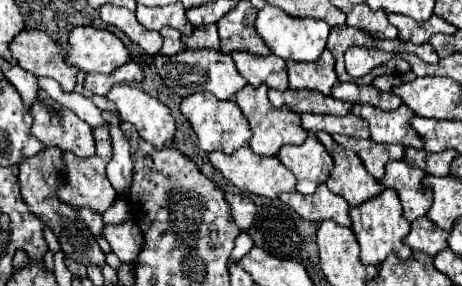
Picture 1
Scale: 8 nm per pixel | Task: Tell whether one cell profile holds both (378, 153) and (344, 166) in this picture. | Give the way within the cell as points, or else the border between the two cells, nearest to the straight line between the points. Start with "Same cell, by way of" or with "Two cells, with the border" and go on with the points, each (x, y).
Two cells, with the border (332, 135), (335, 142), (338, 142), (346, 149), (356, 152), (365, 165), (367, 172), (381, 181)

